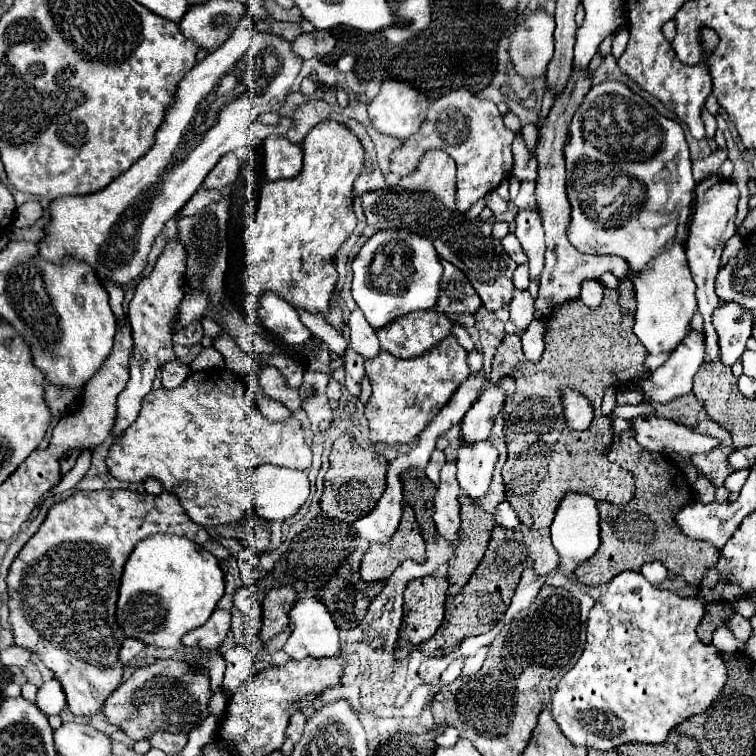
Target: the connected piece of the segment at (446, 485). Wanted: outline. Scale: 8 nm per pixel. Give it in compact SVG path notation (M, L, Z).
M446 462L440 472L440 486L434 498L434 522L438 534L448 538L452 544L458 544L458 528L460 528L460 502L458 502L460 486L456 482L456 462Z

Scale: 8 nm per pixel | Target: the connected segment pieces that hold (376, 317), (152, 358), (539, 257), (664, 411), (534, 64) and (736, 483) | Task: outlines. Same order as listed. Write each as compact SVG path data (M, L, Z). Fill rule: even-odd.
M404 230L376 232L360 248L358 256L352 262L352 270L354 270L352 296L374 330L380 330L394 318L404 316L408 312L428 310L438 300L438 282L442 278L442 264L432 242L424 236Z
M170 242L162 256L158 258L154 272L140 280L136 286L134 298L130 302L128 310L128 324L132 330L132 356L130 356L130 380L126 388L118 396L116 404L116 422L112 426L114 438L118 438L138 416L142 408L144 396L152 390L152 382L156 378L156 370L176 360L176 354L172 350L172 322L176 318L176 308L184 298L184 270L186 270L186 256L180 242Z
M518 212L516 214L516 238L520 240L530 266L530 280L538 282L544 268L544 230L538 212Z
M688 394L688 396L676 398L668 404L654 404L654 408L656 408L656 414L662 416L662 418L670 418L674 422L694 426L696 424L696 414L700 412L702 402L698 402L694 398L694 394Z
M534 12L526 24L516 26L510 36L510 58L516 72L524 78L544 76L554 54L554 18L546 12Z
M738 470L736 474L730 474L730 476L726 478L724 488L726 488L728 492L738 492L738 490L744 486L746 478L748 478L748 470Z

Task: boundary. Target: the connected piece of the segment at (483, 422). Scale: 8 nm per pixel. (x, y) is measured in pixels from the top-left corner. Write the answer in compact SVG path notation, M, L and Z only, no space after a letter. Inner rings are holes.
M502 376L494 386L484 388L480 398L466 412L462 420L460 436L466 442L486 440L494 426L494 418L502 410L506 398L514 396L514 392L516 392L516 378L510 378L510 376Z

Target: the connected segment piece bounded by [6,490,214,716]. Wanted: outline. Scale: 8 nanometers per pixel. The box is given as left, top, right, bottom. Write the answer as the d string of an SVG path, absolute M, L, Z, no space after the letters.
M94 490L74 492L70 498L56 502L40 530L28 540L22 552L12 562L8 572L8 606L10 624L14 632L14 644L32 650L60 680L66 702L76 716L94 716L104 708L106 698L122 682L124 666L118 660L118 650L124 640L120 626L116 624L114 610L118 598L118 586L122 568L134 550L134 546L152 534L178 534L196 544L208 544L214 538L204 526L198 526L184 514L178 498L170 492L148 494L134 490Z

